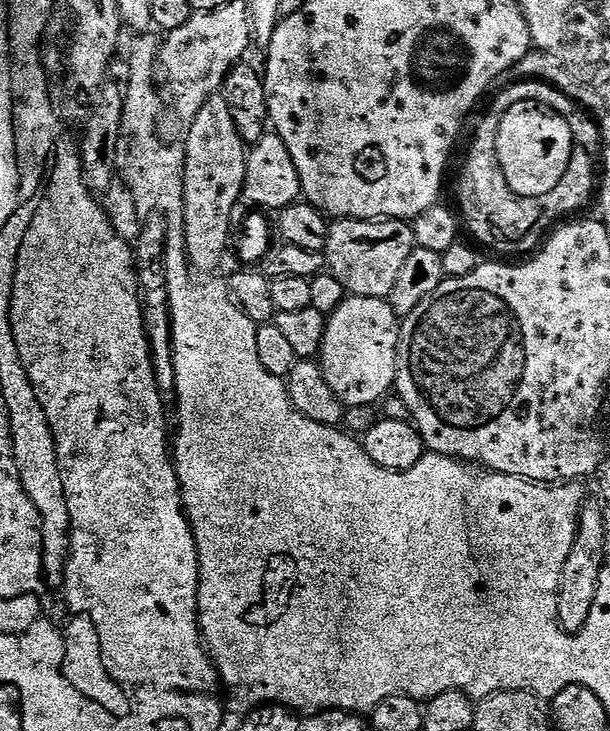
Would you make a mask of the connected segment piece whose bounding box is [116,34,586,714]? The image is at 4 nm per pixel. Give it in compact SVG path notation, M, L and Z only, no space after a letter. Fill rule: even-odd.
M132 34L132 35L129 35L129 36L128 36L128 37L127 37L127 39L125 39L125 40L124 40L124 41L123 41L123 44L122 44L122 56L123 56L123 52L124 52L124 56L125 56L125 58L126 58L126 59L128 59L128 84L127 84L127 83L126 83L126 87L125 87L125 88L124 88L124 113L123 113L123 114L122 114L122 130L121 130L121 131L120 131L120 137L119 137L119 138L118 138L118 158L117 158L117 159L116 159L116 171L117 171L117 173L118 173L118 176L119 176L119 179L120 179L120 180L121 180L121 181L122 181L122 184L123 184L123 180L124 180L124 184L125 184L125 186L126 186L126 187L128 187L128 192L129 192L129 194L130 194L130 195L132 195L132 200L133 200L133 202L134 202L134 203L136 203L136 208L137 208L137 210L138 210L138 211L140 211L140 212L148 212L148 213L144 213L144 214L159 214L159 215L160 215L160 216L161 216L161 217L162 217L162 219L163 219L163 221L164 221L164 223L165 223L165 224L167 224L167 225L168 225L168 233L167 233L167 234L166 234L166 246L165 246L165 247L164 247L164 269L165 269L165 270L166 270L166 286L167 286L167 287L168 287L168 309L169 309L169 310L170 310L170 314L171 314L171 315L172 315L172 357L173 357L173 358L174 358L174 382L175 382L175 383L176 383L176 390L175 390L175 393L174 393L174 399L176 399L176 420L175 420L175 416L174 416L174 463L175 463L175 466L176 466L176 477L177 477L177 478L178 478L178 482L179 482L179 483L180 483L180 499L181 499L181 500L183 500L183 502L184 502L184 511L185 511L185 513L186 513L186 515L187 515L187 517L188 517L188 523L189 523L189 524L191 524L191 526L192 526L192 533L193 533L193 534L194 534L194 538L195 538L195 539L196 539L196 549L197 549L197 550L198 550L198 562L199 562L199 563L200 563L200 585L199 585L199 586L198 586L198 598L197 598L197 599L196 599L196 601L197 601L197 602L198 602L198 610L197 610L197 611L196 611L196 613L197 613L197 614L199 614L199 616L200 616L200 635L201 635L201 637L202 637L202 639L203 639L203 641L204 641L204 643L205 643L205 645L206 645L206 647L207 647L207 649L208 649L208 651L209 651L209 653L210 653L210 655L211 655L211 657L212 657L212 662L213 662L213 664L215 664L215 665L216 665L216 673L218 673L218 674L219 674L219 675L220 675L220 683L221 683L221 685L223 685L223 687L224 687L224 688L225 688L225 689L226 689L226 692L227 692L227 695L228 695L228 692L229 692L229 694L230 694L230 695L232 695L232 696L233 696L233 698L234 698L234 699L236 699L236 700L241 700L241 702L242 702L242 703L244 703L244 704L248 704L248 705L247 705L247 706L259 706L259 705L262 705L262 704L284 704L284 705L285 705L285 706L286 706L286 707L287 707L287 708L291 708L291 709L292 709L292 711L293 711L293 712L295 712L295 713L297 713L297 714L315 714L315 713L317 713L317 712L331 712L331 711L333 711L333 710L339 710L339 711L341 711L341 712L355 712L355 713L357 713L357 714L370 714L370 713L371 713L371 712L373 712L373 711L374 711L374 710L375 710L375 708L376 708L376 707L377 707L377 706L378 706L378 702L382 702L382 701L383 701L383 700L385 700L385 699L386 699L386 698L390 698L390 697L391 697L391 696L409 696L409 697L410 697L410 698L414 698L414 699L415 699L415 700L419 700L419 701L421 701L421 702L427 702L427 701L430 701L430 700L433 700L433 699L434 699L434 697L435 697L435 696L437 696L437 695L438 695L438 694L446 694L446 693L447 693L447 692L464 692L464 693L466 693L466 695L467 695L467 696L470 696L470 697L472 697L472 699L473 699L473 701L476 701L476 702L479 702L479 701L482 701L482 700L484 700L484 699L485 699L485 698L487 698L487 697L488 697L488 696L493 696L493 695L494 695L494 694L498 694L498 693L499 693L499 692L522 692L522 691L525 691L525 692L533 692L533 693L534 693L534 695L536 695L536 696L538 696L538 697L540 697L540 699L541 699L541 701L544 701L544 702L551 702L551 701L552 701L552 700L553 700L553 699L554 699L554 698L555 698L555 696L556 696L556 695L557 695L557 694L559 694L559 692L560 692L560 691L562 691L562 690L566 690L566 688L567 688L567 687L569 687L569 686L570 686L570 685L572 685L572 683L571 683L571 682L570 682L570 681L569 681L569 680L560 680L560 684L552 684L552 680L556 680L556 676L552 676L552 656L556 656L556 644L552 644L552 640L556 640L556 636L552 636L552 632L556 632L556 631L557 631L557 630L558 630L558 629L559 629L559 628L561 628L561 626L560 626L560 622L559 622L559 620L557 620L557 619L556 619L556 591L557 591L557 590L558 590L558 582L559 582L559 581L560 581L560 575L561 575L561 574L562 574L562 566L566 566L566 558L570 558L570 546L574 546L574 538L575 538L575 537L576 537L576 523L577 523L577 522L579 522L579 521L580 521L580 510L581 510L581 508L583 508L583 507L584 507L584 505L585 505L585 503L586 503L586 497L584 497L584 488L583 488L583 487L584 487L584 486L585 486L585 485L584 485L584 484L583 484L583 483L580 483L580 482L557 482L557 483L555 483L555 484L545 484L545 483L543 483L543 482L537 482L537 481L534 481L534 480L524 480L524 479L523 479L523 478L521 478L521 477L520 477L520 476L507 476L507 475L506 475L506 474L502 474L502 473L501 473L501 472L493 472L493 471L491 471L491 470L477 470L477 469L476 469L476 468L475 468L475 467L472 467L472 466L469 466L469 465L468 465L468 464L467 464L467 463L464 463L464 462L461 462L461 461L459 461L459 460L457 460L457 459L455 459L455 458L453 458L453 457L450 457L450 456L439 456L439 455L438 455L438 453L437 453L437 452L428 452L428 453L427 453L427 454L425 454L425 456L424 456L424 457L423 457L423 458L421 458L421 459L420 459L420 460L419 460L419 462L418 462L418 463L416 463L416 465L415 465L415 466L413 466L413 467L412 467L412 468L411 468L411 469L410 469L410 470L406 470L406 471L405 471L405 472L395 472L395 471L394 471L394 470L386 470L386 469L385 469L385 468L383 468L383 467L382 467L382 466L378 466L378 462L374 462L374 458L370 458L370 454L366 454L366 450L365 450L365 449L364 449L364 445L363 445L363 443L361 443L361 441L360 441L360 440L359 440L359 439L357 439L357 437L356 437L356 436L355 436L355 435L352 435L352 434L349 434L349 433L348 433L348 432L347 432L347 431L344 431L344 430L341 430L341 429L340 429L340 428L339 428L339 427L332 427L332 426L330 426L330 425L323 425L323 424L321 424L321 422L314 422L314 421L311 421L311 420L310 420L310 418L308 418L308 417L304 417L304 416L303 416L303 414L301 414L301 413L299 413L299 412L298 412L298 410L297 410L297 409L296 409L296 408L295 408L295 407L294 407L294 405L292 405L292 404L291 404L291 398L290 398L290 394L289 394L289 393L288 393L288 385L287 385L287 383L285 383L285 381L284 381L284 380L283 380L283 379L280 379L280 378L278 378L278 377L275 377L275 376L274 376L274 374L270 374L270 372L269 372L269 371L267 371L267 370L266 370L266 369L265 369L265 367L264 367L264 366L262 366L262 363L261 363L261 362L259 362L259 358L258 358L258 345L257 345L257 343L256 343L256 341L255 341L255 340L256 340L256 331L257 331L257 325L256 325L256 324L255 324L255 323L253 323L253 322L252 322L252 320L251 320L251 318L250 318L250 317L248 317L248 316L247 316L247 314L246 314L246 313L245 313L245 312L244 312L244 310L243 310L243 309L241 309L241 308L240 308L240 306L239 306L239 304L237 304L237 302L236 302L236 300L234 300L234 299L233 299L233 297L232 297L232 296L231 296L231 295L230 295L230 291L229 291L229 285L228 285L228 284L227 284L227 283L225 283L225 281L224 281L224 280L222 280L222 281L220 281L220 280L212 280L212 279L216 279L216 278L208 278L208 279L205 279L205 280L208 280L208 281L206 281L206 282L205 282L205 284L195 284L195 282L194 282L194 281L192 281L192 276L193 276L193 277L194 277L194 269L193 269L193 267L192 267L192 265L191 265L191 264L189 264L189 263L188 263L188 251L186 251L186 250L185 250L185 249L184 249L184 149L183 149L183 147L180 147L180 146L177 146L177 145L176 145L176 148L175 148L175 146L174 146L174 145L172 145L172 144L163 144L163 142L162 142L162 141L160 141L160 136L159 136L159 134L158 134L158 133L156 133L156 127L158 127L158 126L159 126L159 124L160 124L160 111L162 111L162 110L163 110L163 111L165 111L165 108L166 108L166 104L165 104L165 101L164 101L164 100L163 100L163 99L162 99L162 93L161 93L161 91L160 91L160 89L159 89L159 87L158 87L158 40L155 40L155 38L154 38L154 37L152 37L152 34Z

